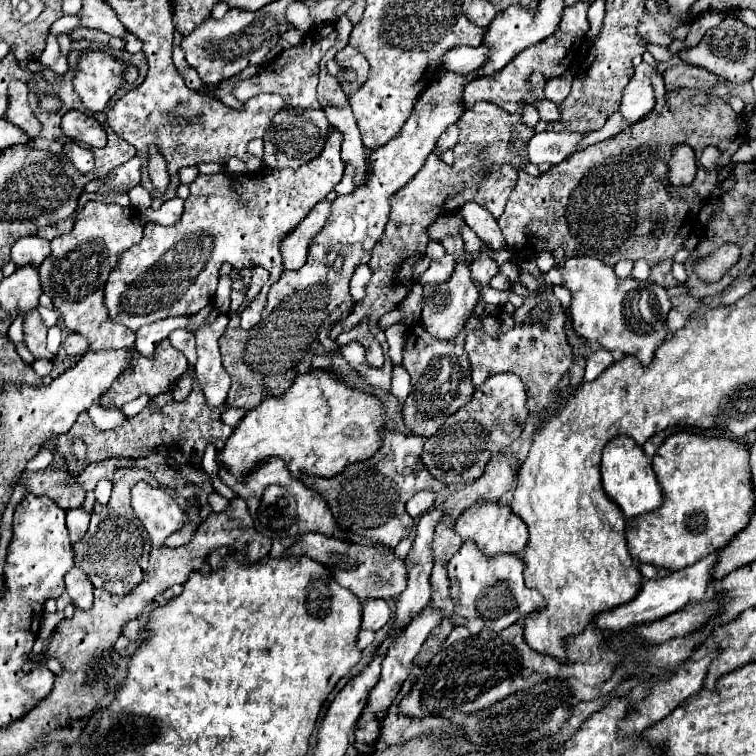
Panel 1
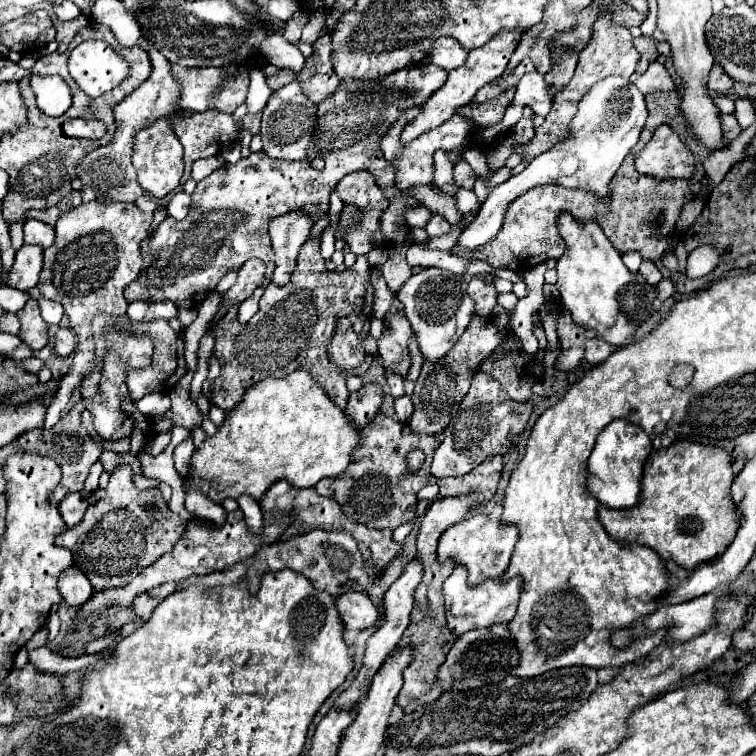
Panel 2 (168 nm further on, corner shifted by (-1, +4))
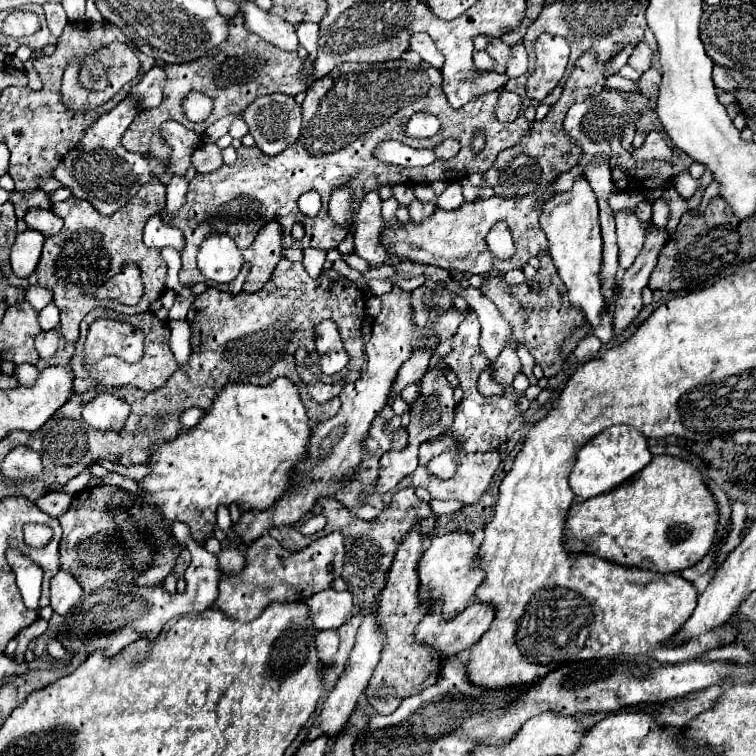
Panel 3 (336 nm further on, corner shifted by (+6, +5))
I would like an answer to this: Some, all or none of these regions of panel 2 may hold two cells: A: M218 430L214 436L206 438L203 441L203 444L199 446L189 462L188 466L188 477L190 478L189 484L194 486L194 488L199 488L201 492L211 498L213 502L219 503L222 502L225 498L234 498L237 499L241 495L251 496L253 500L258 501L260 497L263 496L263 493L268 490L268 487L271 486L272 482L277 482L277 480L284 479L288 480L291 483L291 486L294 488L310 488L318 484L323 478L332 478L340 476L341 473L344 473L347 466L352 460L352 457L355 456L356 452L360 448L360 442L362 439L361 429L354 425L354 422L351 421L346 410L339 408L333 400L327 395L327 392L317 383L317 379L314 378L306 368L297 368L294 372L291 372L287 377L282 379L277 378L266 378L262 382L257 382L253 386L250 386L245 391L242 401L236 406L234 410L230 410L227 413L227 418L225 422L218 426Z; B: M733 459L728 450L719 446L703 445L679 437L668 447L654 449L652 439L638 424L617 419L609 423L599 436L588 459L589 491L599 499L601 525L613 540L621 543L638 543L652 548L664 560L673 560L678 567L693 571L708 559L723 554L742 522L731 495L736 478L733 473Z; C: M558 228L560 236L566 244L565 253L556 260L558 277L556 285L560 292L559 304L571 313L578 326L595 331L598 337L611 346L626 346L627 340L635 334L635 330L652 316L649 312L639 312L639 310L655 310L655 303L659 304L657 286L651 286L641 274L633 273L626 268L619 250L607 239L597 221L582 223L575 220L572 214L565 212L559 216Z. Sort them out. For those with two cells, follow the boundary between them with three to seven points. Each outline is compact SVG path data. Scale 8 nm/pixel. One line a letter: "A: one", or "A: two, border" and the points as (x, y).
A: one
B: two, border (653, 448), (643, 467), (638, 504), (626, 508), (600, 504)
C: one

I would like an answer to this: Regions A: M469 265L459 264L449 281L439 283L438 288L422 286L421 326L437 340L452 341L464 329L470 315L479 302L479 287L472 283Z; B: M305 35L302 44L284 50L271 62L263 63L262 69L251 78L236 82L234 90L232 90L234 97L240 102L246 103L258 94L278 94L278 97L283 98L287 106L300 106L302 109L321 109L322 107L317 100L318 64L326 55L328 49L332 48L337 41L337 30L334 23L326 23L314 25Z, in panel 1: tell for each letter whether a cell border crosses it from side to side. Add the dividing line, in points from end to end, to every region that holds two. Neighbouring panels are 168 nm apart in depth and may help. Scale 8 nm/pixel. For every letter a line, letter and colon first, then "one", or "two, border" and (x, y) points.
A: one
B: one

